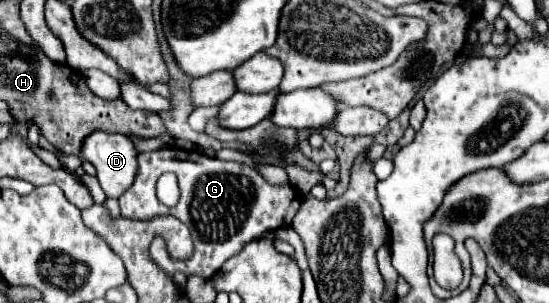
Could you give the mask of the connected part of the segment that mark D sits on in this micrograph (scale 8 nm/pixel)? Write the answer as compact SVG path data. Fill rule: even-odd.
M96 131L84 139L82 159L96 167L100 187L108 197L118 199L138 173L138 151L128 135Z

